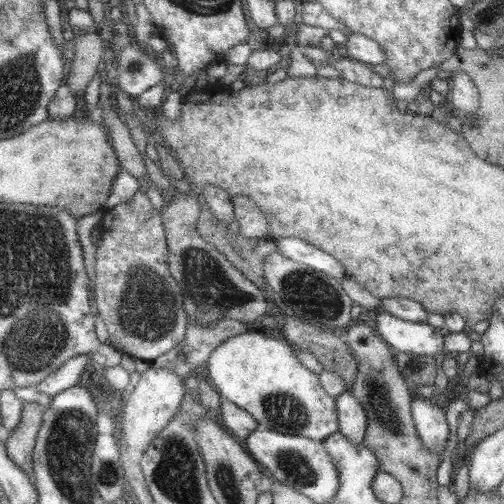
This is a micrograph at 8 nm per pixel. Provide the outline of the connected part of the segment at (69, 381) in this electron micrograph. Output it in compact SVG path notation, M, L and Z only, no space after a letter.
M87 355L69 359L59 370L51 374L43 383L35 386L39 393L55 397L65 390L81 384L81 378L88 375Z

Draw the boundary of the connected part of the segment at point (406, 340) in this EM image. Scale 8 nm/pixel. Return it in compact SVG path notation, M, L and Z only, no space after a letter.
M379 311L376 330L380 338L394 351L421 356L435 356L443 352L443 338L439 329L426 323L408 322Z

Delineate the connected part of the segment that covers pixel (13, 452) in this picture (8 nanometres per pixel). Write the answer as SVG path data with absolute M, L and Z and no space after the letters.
M35 401L25 403L23 418L21 418L21 424L17 426L17 430L13 430L10 434L4 434L7 453L31 477L31 481L35 485L37 485L37 478L35 477L33 458L37 438L39 438L41 426L43 426L44 412L45 409Z

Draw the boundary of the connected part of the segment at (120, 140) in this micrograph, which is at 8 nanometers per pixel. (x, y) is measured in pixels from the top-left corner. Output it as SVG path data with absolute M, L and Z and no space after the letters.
M100 83L99 86L99 105L101 105L101 123L107 129L111 144L114 147L115 156L118 157L121 170L128 172L135 178L142 178L148 181L143 164L143 159L139 154L135 144L131 140L129 130L123 122L121 115L111 109L109 100L110 86Z

